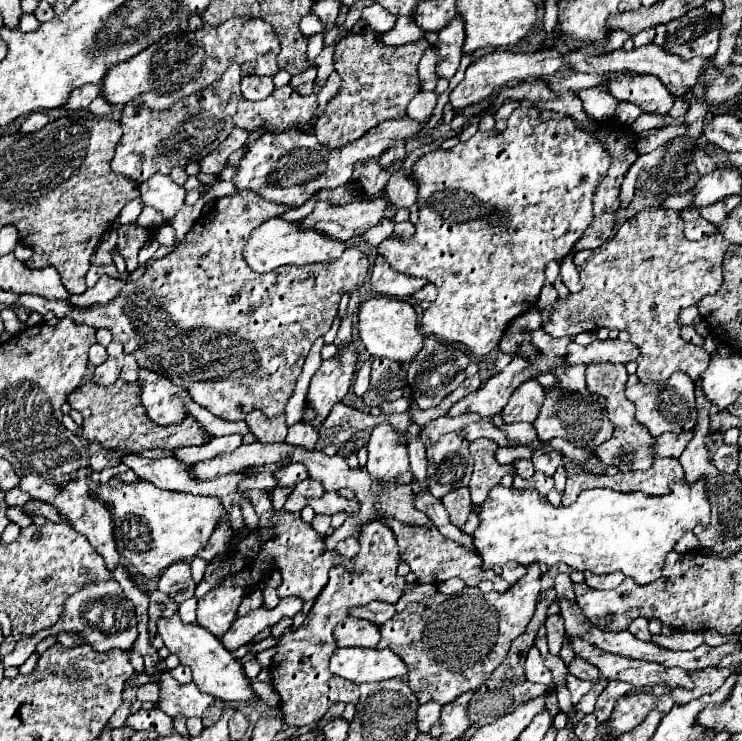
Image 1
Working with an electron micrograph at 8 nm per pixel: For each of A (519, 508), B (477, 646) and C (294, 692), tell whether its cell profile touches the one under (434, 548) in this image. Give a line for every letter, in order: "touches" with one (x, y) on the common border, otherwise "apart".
A: touches (481, 560)
B: touches (502, 592)
C: touches (392, 535)

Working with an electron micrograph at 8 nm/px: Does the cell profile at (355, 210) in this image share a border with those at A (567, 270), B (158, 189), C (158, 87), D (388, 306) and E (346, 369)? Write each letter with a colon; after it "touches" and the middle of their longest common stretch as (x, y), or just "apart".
A: apart
B: apart
C: apart
D: apart
E: apart

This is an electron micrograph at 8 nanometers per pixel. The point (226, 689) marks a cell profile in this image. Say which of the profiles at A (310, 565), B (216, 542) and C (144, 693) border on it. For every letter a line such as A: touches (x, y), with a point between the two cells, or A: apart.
A: touches (208, 630)
B: apart
C: apart

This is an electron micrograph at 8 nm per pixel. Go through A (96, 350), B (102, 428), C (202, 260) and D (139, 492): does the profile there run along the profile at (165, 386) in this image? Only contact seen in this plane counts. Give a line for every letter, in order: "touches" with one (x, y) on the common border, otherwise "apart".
A: apart
B: touches (148, 414)
C: touches (169, 380)
D: apart

